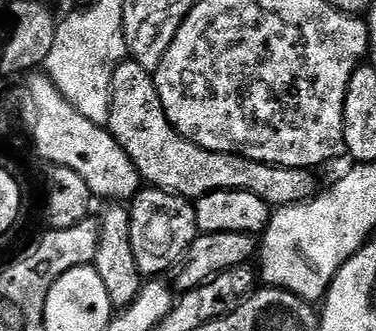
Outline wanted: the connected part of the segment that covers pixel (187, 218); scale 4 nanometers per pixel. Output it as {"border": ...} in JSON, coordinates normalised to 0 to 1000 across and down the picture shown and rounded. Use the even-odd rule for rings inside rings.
{"border":[[[380,568],[346,601],[348,686],[343,725],[354,737],[354,785],[383,834],[434,834],[492,773],[492,761],[535,698],[519,650],[519,610],[479,586],[452,586],[420,568]]]}

